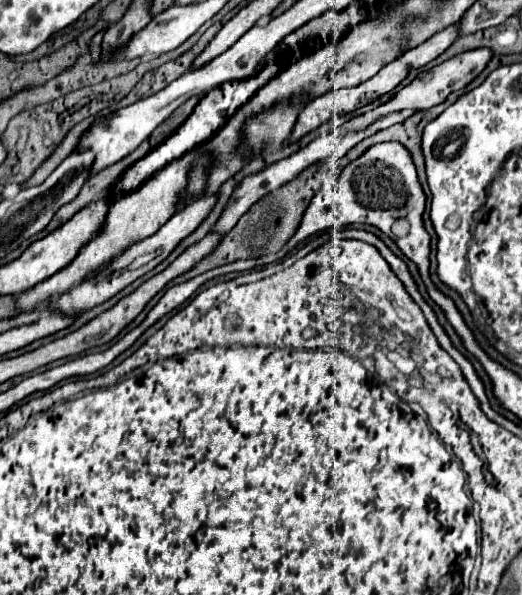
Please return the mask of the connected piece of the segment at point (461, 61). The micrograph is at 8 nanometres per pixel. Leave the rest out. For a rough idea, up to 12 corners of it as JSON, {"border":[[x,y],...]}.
{"border":[[488,48],[456,54],[420,72],[378,108],[336,128],[358,132],[400,110],[428,110],[472,82]]}

